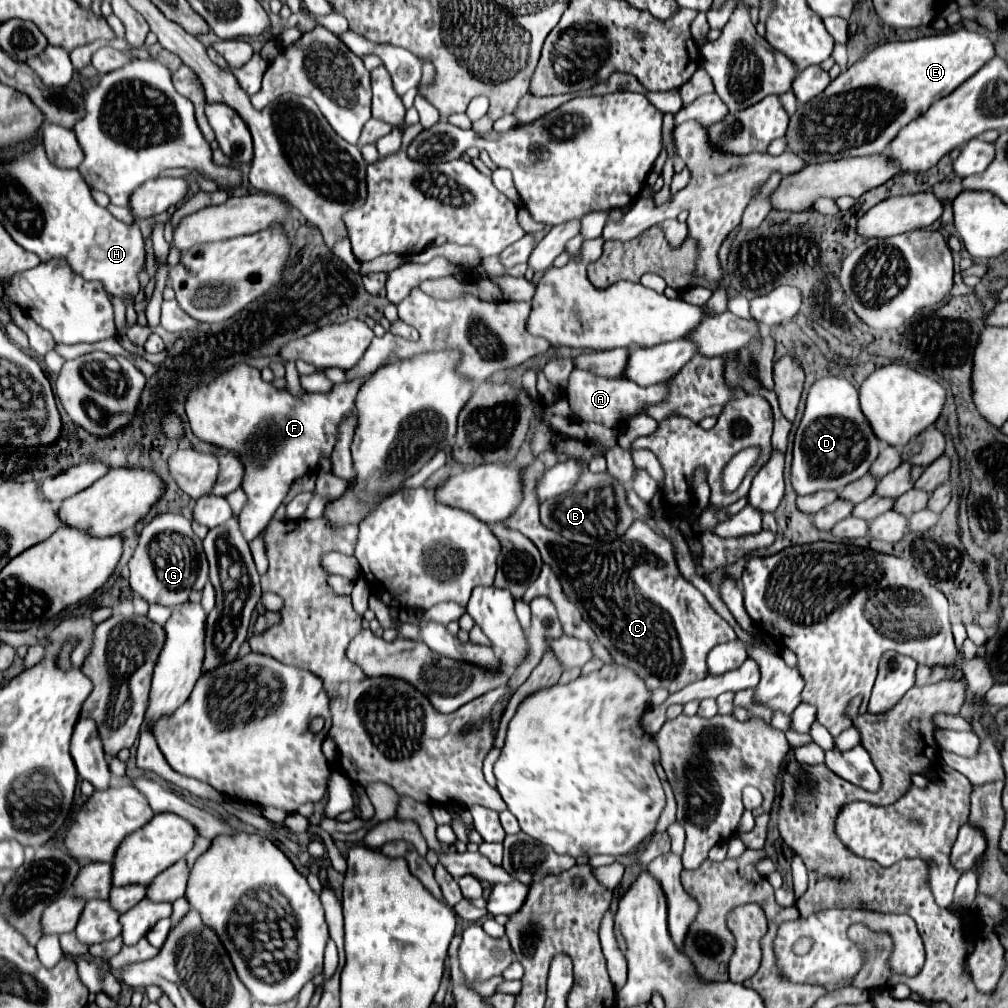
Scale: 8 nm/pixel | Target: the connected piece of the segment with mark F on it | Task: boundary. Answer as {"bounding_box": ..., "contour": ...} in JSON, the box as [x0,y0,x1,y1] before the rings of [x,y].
{"bounding_box":[186,364,370,542],"contour":[[[238,364],[226,376],[218,376],[214,384],[202,384],[202,388],[194,386],[190,390],[186,414],[192,432],[212,446],[238,452],[246,464],[242,490],[248,494],[248,504],[238,518],[246,542],[252,542],[266,528],[286,498],[290,484],[298,476],[316,472],[318,458],[332,452],[338,420],[354,408],[354,398],[370,376],[358,376],[348,384],[338,384],[328,394],[304,394],[298,400],[288,390],[264,382],[258,368]]]}

